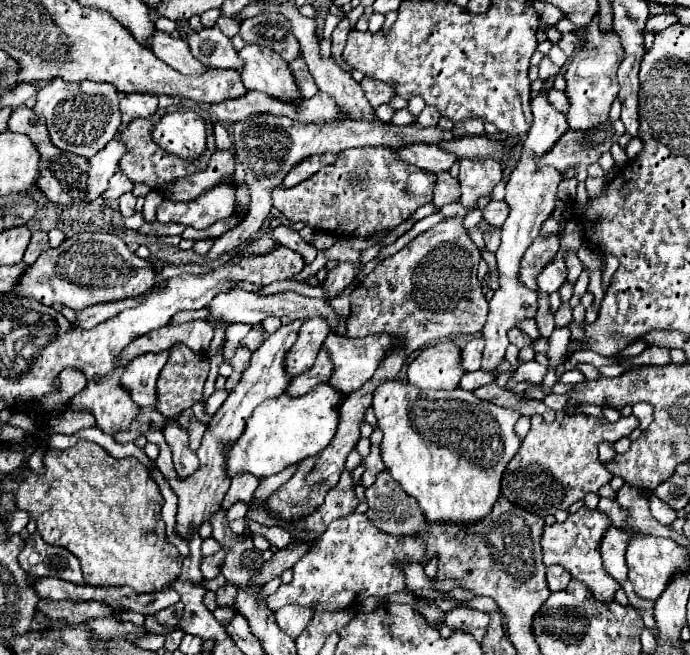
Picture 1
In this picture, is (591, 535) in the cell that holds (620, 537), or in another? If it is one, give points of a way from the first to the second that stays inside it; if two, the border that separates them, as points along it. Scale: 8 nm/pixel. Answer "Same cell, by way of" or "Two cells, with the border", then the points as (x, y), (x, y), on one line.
Two cells, with the border (611, 524), (600, 544), (601, 557), (604, 570), (609, 575), (612, 575), (612, 578), (621, 587)

